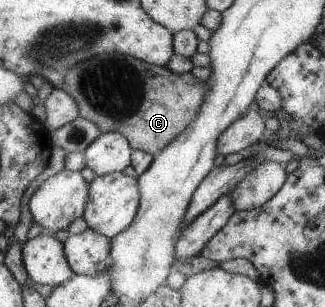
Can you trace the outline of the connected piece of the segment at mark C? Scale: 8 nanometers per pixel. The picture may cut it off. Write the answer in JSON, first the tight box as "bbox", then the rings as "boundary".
{"bbox":[62,53,211,155],"boundary":[[[118,53],[102,54],[87,59],[71,67],[64,75],[62,89],[77,99],[82,118],[97,123],[103,134],[118,132],[125,135],[135,150],[142,150],[152,155],[160,154],[169,143],[189,127],[197,118],[211,90],[209,81],[198,79],[194,73],[179,74],[167,66],[155,66],[134,56]]]}

